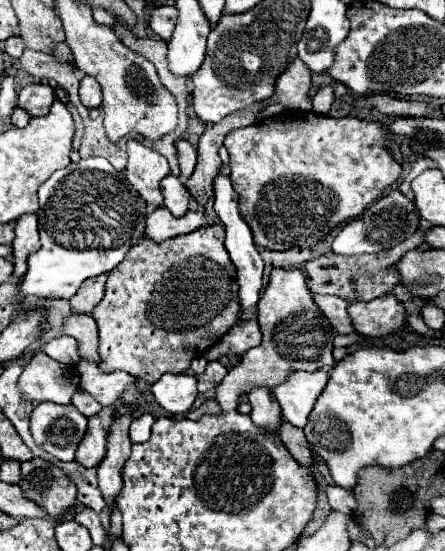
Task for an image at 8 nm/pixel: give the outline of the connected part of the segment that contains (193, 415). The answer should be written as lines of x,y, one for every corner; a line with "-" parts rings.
205,400
199,408
195,408
195,410
191,410
187,416
191,418
191,420
199,420
201,416
205,416
205,414
211,414
211,416
219,416
221,414
221,408
219,408
219,404
215,402
215,400

